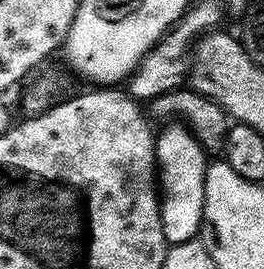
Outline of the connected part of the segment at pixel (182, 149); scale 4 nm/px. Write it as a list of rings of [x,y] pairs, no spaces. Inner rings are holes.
[[[170,122],[163,132],[157,133],[154,142],[156,180],[160,185],[162,229],[167,245],[183,244],[195,239],[202,227],[204,214],[204,178],[208,153],[190,129],[181,122]]]

